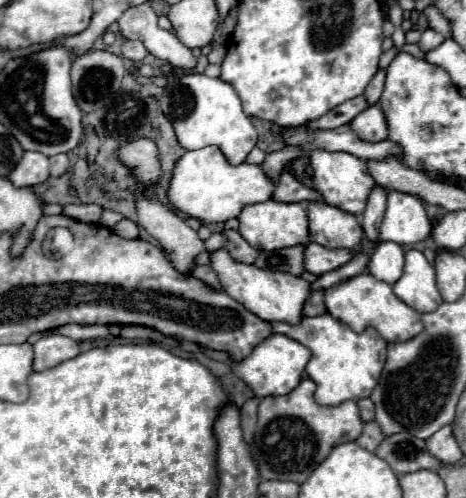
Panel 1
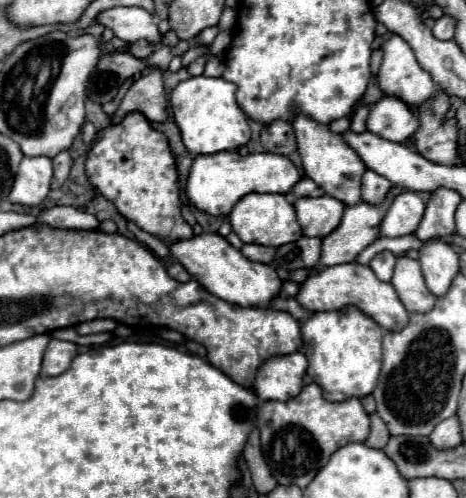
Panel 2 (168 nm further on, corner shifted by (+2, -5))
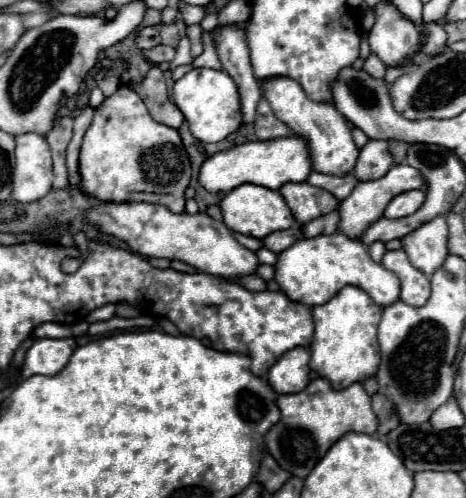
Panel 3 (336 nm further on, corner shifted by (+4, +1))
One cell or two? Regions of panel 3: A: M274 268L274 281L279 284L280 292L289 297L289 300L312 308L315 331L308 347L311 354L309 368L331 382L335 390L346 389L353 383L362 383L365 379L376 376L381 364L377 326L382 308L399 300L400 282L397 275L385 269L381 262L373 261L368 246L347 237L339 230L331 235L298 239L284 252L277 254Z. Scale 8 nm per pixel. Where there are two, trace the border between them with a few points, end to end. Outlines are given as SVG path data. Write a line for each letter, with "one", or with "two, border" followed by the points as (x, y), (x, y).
A: two, border (382, 307), (359, 286), (345, 284), (331, 298), (321, 304), (316, 304), (312, 308)

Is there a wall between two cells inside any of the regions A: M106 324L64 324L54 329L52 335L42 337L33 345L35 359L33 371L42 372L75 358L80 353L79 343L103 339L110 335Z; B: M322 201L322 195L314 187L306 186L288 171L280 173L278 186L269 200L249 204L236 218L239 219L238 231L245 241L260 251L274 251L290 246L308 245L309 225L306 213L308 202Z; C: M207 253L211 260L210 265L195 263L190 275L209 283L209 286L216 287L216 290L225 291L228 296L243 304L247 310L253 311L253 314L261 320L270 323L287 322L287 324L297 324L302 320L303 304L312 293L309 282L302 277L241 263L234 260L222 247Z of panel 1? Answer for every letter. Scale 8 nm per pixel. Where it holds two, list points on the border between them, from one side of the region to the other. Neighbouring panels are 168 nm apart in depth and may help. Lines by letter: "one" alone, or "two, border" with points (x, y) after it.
A: two, border (53, 333), (66, 335), (78, 343)
B: two, border (271, 198), (279, 201), (304, 201), (306, 203)
C: two, border (210, 264), (210, 268), (216, 274), (218, 284), (222, 289)

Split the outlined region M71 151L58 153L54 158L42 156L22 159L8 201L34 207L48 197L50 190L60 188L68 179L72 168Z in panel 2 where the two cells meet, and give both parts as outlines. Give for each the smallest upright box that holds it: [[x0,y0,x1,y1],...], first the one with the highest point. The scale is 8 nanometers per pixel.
[[52,151,73,190],[8,156,52,207]]

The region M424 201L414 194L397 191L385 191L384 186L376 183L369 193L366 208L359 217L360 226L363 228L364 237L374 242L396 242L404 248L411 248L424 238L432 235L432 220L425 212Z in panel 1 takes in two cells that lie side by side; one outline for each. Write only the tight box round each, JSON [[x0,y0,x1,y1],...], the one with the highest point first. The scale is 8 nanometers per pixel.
[[359,183,388,243],[378,191,432,248]]

